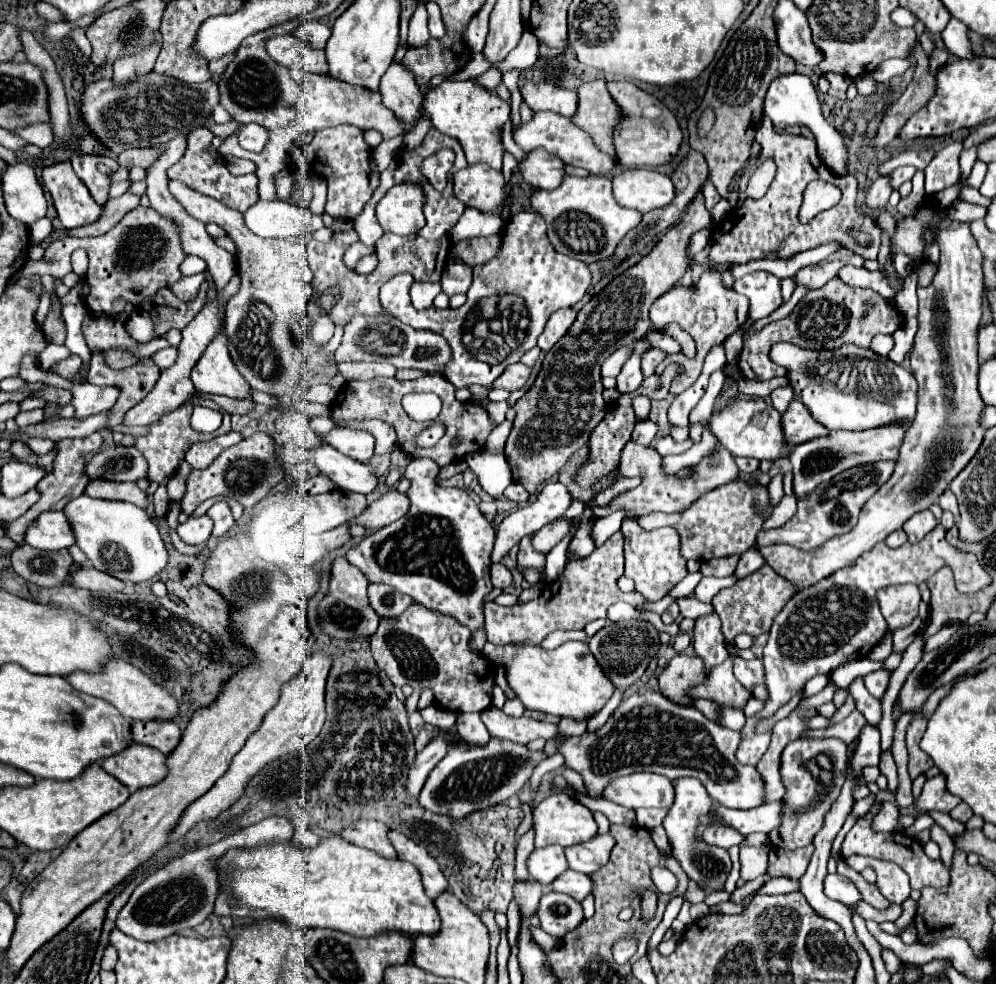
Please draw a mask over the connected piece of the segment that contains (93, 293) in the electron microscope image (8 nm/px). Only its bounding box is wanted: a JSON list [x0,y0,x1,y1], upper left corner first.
[20,208,186,316]

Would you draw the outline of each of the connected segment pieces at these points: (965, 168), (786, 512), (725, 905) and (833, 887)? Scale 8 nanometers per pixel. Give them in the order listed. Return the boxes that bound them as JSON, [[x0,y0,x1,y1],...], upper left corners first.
[[960,146,978,180],[762,496,796,530],[710,892,756,914],[824,874,860,906]]

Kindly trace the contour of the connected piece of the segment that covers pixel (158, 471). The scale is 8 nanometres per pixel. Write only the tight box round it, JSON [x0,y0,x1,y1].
[134,396,230,518]

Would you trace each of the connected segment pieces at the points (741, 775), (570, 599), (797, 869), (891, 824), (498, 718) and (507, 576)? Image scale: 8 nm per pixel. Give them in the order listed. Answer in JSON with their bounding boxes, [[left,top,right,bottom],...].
[[560,692,766,810],[484,530,624,644],[768,845,814,878],[874,802,900,832],[482,706,558,744],[490,564,512,588]]

